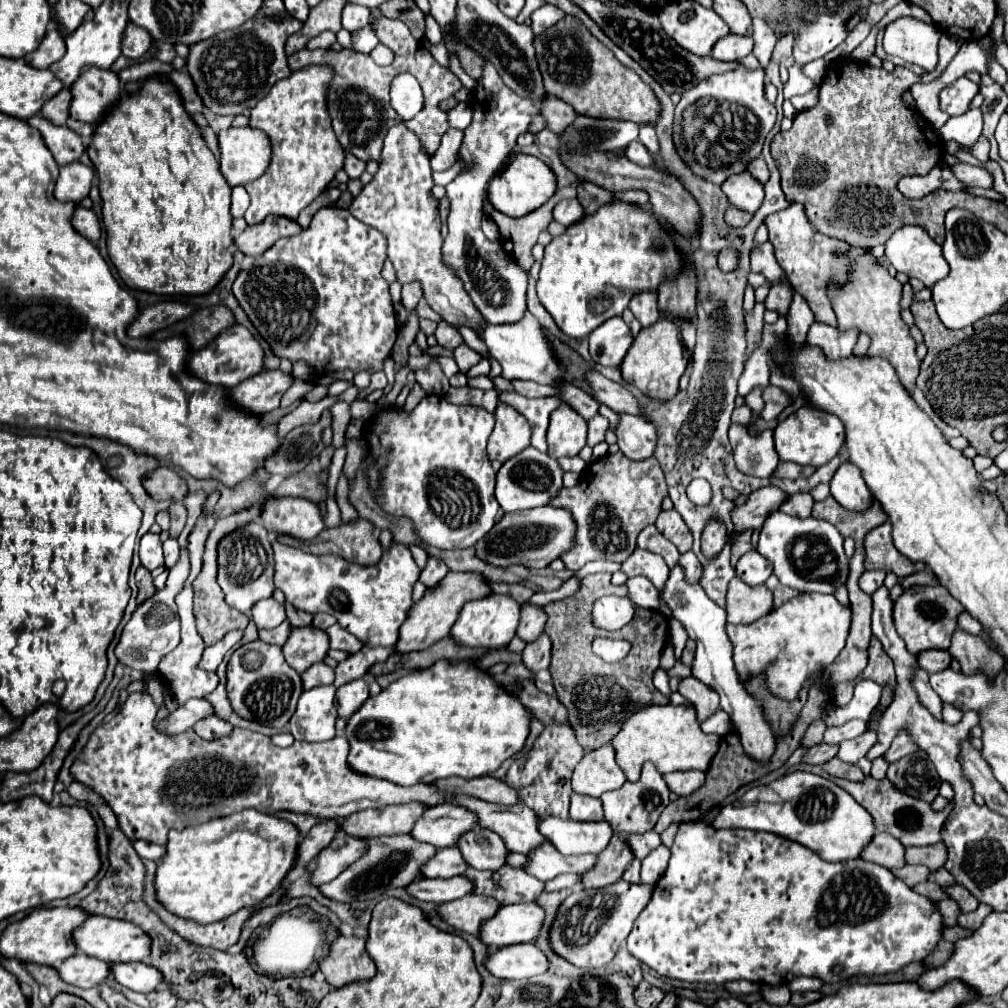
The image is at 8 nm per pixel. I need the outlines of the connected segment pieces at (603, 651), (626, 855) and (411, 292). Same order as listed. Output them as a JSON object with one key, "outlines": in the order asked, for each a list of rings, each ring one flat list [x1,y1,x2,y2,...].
{"outlines":[[[596,636,596,640,592,642,592,652,596,652,596,656,600,656,604,662,620,662,630,652,630,644,626,640]],[[612,836,608,848,600,852,598,864,582,876,582,886,602,888,602,886,618,882,632,860,634,856,632,856,632,850,628,848,628,842,622,836]],[[410,282,402,286,402,304,408,312,412,312,420,300,422,300,422,288,418,282]]]}

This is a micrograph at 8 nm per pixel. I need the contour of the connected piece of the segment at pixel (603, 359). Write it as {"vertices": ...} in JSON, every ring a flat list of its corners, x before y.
{"vertices":[[622,318,606,320,596,332,590,336,590,354,596,364,602,366,620,366,630,344,632,344,630,328]]}

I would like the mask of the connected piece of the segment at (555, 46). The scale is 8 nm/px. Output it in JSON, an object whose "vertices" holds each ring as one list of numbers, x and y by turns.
{"vertices":[[564,16,556,26,534,36,534,48,546,92,566,100,578,114,632,120,636,124,652,124,656,120,660,104,652,88,644,84,634,70,620,64,616,56,576,20,576,16]]}

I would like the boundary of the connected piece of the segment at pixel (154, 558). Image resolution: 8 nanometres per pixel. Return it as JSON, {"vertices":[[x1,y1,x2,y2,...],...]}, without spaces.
{"vertices":[[146,532,140,540,140,560,142,566,148,570,154,570,158,566,164,566,164,556,162,556,162,540,158,534]]}

